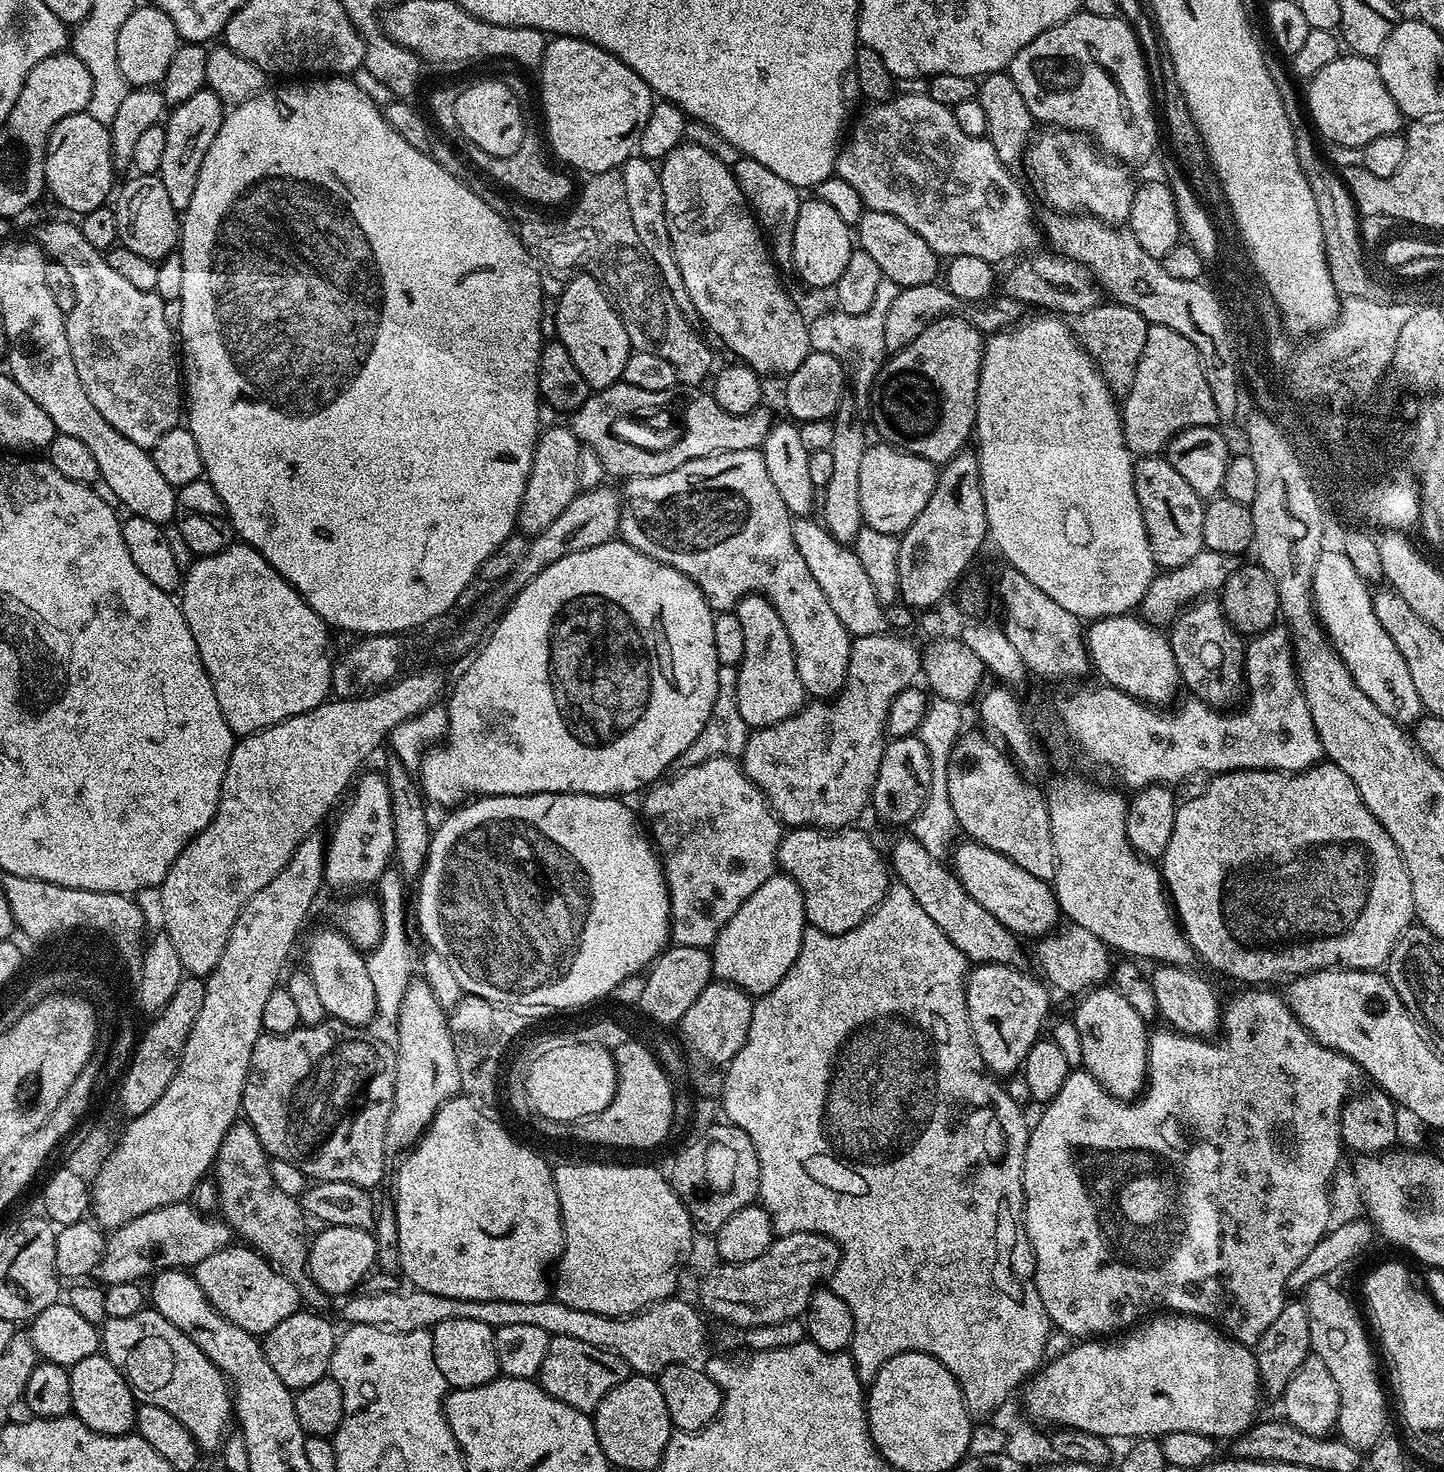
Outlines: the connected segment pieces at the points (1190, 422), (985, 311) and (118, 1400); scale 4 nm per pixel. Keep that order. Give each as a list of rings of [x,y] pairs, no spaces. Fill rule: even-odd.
[[[1149,323],[1138,374],[1134,374],[1134,386],[1122,400],[1122,419],[1124,441],[1136,458],[1163,453],[1172,437],[1182,430],[1217,423],[1218,413],[1214,398],[1210,398],[1204,364],[1198,350],[1189,340],[1182,338],[1182,334]]]
[[[940,282],[910,286],[899,289],[894,302],[890,302],[890,310],[886,310],[884,315],[886,318],[886,346],[889,353],[899,352],[901,348],[914,342],[914,338],[918,338],[918,334],[922,334],[922,330],[926,330],[926,326],[930,326],[938,318],[949,314],[961,316],[964,320],[975,324],[977,330],[982,334],[995,334],[1005,326],[1012,326],[1023,321],[1026,316],[1024,312],[1026,312],[1026,305],[1003,294],[997,295],[977,307],[973,301],[957,298]],[[976,308],[980,309],[976,312]]]
[[[103,1354],[82,1358],[82,1362],[71,1365],[69,1371],[72,1391],[71,1411],[90,1430],[107,1436],[126,1436],[136,1427],[138,1401],[124,1375]]]

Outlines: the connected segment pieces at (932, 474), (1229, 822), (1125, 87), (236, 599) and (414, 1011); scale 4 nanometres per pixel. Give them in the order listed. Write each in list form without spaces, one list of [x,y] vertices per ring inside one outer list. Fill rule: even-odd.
[[[873,443],[862,458],[862,475],[858,478],[858,498],[862,502],[865,525],[882,534],[899,537],[912,525],[914,518],[922,514],[922,506],[930,502],[937,475],[937,465],[926,458],[918,458],[891,444]]]
[[[1321,762],[1308,768],[1305,772],[1270,772],[1267,768],[1242,768],[1239,772],[1221,772],[1213,775],[1212,780],[1197,796],[1192,796],[1188,801],[1181,803],[1176,810],[1174,818],[1174,831],[1170,833],[1170,842],[1166,846],[1162,857],[1162,875],[1164,877],[1164,887],[1171,897],[1170,904],[1174,909],[1174,915],[1184,930],[1184,937],[1188,940],[1188,945],[1192,947],[1193,953],[1197,957],[1200,956],[1212,968],[1217,968],[1220,972],[1225,972],[1228,976],[1234,976],[1238,980],[1245,980],[1245,985],[1260,986],[1263,980],[1280,980],[1283,976],[1287,978],[1295,978],[1297,976],[1305,976],[1308,972],[1317,972],[1323,968],[1366,968],[1369,970],[1380,970],[1387,965],[1388,955],[1394,950],[1394,946],[1398,942],[1400,935],[1413,923],[1416,907],[1414,906],[1414,894],[1410,886],[1410,874],[1404,865],[1402,854],[1398,850],[1398,846],[1394,842],[1394,838],[1390,836],[1382,826],[1382,822],[1378,822],[1378,818],[1374,816],[1362,802],[1362,798],[1358,794],[1358,790],[1354,786],[1354,782],[1347,774],[1345,774],[1338,765],[1331,762]]]
[[[1081,10],[1058,26],[1038,34],[1034,42],[1022,46],[1006,71],[1014,78],[1033,121],[1044,126],[1068,128],[1071,132],[1083,132],[1105,156],[1125,166],[1144,164],[1155,154],[1158,112],[1154,107],[1152,84],[1148,81],[1148,68],[1144,65],[1136,33],[1119,15],[1098,18],[1098,14]]]
[[[233,542],[220,552],[196,558],[188,572],[183,573],[182,595],[179,597],[178,603],[188,623],[190,634],[194,634],[198,654],[212,680],[212,689],[218,698],[222,718],[226,718],[230,730],[237,737],[250,736],[253,732],[260,731],[261,728],[268,728],[271,724],[280,724],[286,718],[314,710],[319,704],[323,704],[329,699],[332,692],[332,667],[334,663],[331,636],[333,633],[330,631],[330,626],[300,597],[298,590],[294,586],[290,586],[290,582],[283,580],[278,574],[278,570],[274,570],[274,566],[270,566],[270,562],[266,562],[266,558],[262,558],[262,554],[258,554],[258,550],[254,550],[243,542]]]
[[[413,979],[402,998],[396,1019],[395,1096],[387,1119],[385,1151],[403,1153],[411,1149],[432,1123],[436,1112],[461,1093],[460,1070],[449,1031],[447,1013],[441,1008],[429,984]]]

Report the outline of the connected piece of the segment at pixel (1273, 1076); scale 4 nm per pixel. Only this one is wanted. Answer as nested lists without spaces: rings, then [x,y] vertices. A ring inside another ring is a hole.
[[[1264,990],[1244,991],[1248,992],[1238,993],[1229,1004],[1225,1003],[1223,1005],[1222,1037],[1224,1036],[1224,1040],[1217,1039],[1213,1042],[1208,1038],[1186,1036],[1183,1032],[1175,1030],[1153,1031],[1148,1038],[1148,1079],[1143,1092],[1136,1099],[1119,1100],[1114,1098],[1088,1071],[1072,1070],[1069,1071],[1066,1083],[1062,1085],[1062,1090],[1058,1090],[1056,1097],[1043,1105],[1041,1112],[1044,1113],[1041,1114],[1040,1121],[1037,1124],[1033,1123],[1031,1125],[1028,1133],[1028,1145],[1024,1151],[1024,1229],[1032,1247],[1032,1254],[1036,1257],[1035,1278],[1038,1298],[1042,1298],[1042,1306],[1046,1310],[1049,1320],[1052,1321],[1059,1331],[1061,1328],[1066,1335],[1076,1336],[1072,1338],[1104,1338],[1109,1334],[1116,1334],[1121,1330],[1131,1329],[1137,1322],[1143,1321],[1145,1317],[1155,1313],[1157,1310],[1167,1310],[1172,1314],[1199,1316],[1209,1322],[1218,1322],[1219,1327],[1227,1335],[1231,1336],[1233,1340],[1238,1341],[1240,1344],[1254,1346],[1260,1341],[1262,1334],[1270,1326],[1270,1322],[1274,1322],[1274,1318],[1278,1318],[1278,1314],[1282,1314],[1286,1303],[1286,1293],[1288,1292],[1287,1278],[1293,1273],[1294,1268],[1306,1258],[1306,1254],[1310,1254],[1310,1250],[1314,1250],[1314,1246],[1318,1246],[1320,1239],[1329,1231],[1330,1223],[1328,1224],[1328,1219],[1332,1216],[1332,1204],[1328,1201],[1328,1183],[1331,1182],[1332,1175],[1336,1172],[1336,1163],[1340,1160],[1340,1152],[1342,1153],[1340,1112],[1344,1109],[1344,1101],[1349,1099],[1350,1091],[1348,1092],[1348,1087],[1351,1086],[1352,1079],[1358,1076],[1358,1069],[1350,1057],[1319,1044],[1300,1025],[1296,1015],[1289,1010],[1283,995],[1275,996],[1272,992],[1260,992]],[[1283,1124],[1292,1124],[1292,1132],[1296,1135],[1296,1160],[1280,1145],[1280,1140],[1276,1137],[1276,1131]]]

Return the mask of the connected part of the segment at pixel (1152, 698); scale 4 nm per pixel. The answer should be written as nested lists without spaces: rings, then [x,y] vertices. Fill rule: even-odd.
[[[1132,614],[1104,616],[1101,620],[1091,621],[1087,625],[1083,638],[1088,649],[1088,663],[1094,672],[1096,670],[1097,674],[1104,679],[1101,681],[1107,687],[1122,690],[1126,694],[1130,694],[1130,698],[1153,706],[1168,706],[1177,699],[1178,693],[1176,691],[1181,691],[1182,688],[1178,663],[1175,661],[1169,637],[1159,627]]]

